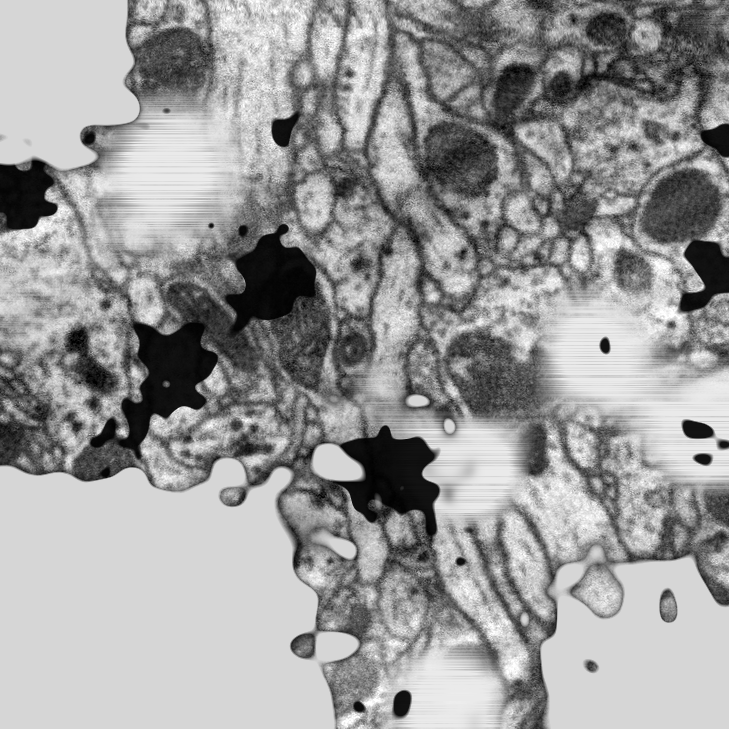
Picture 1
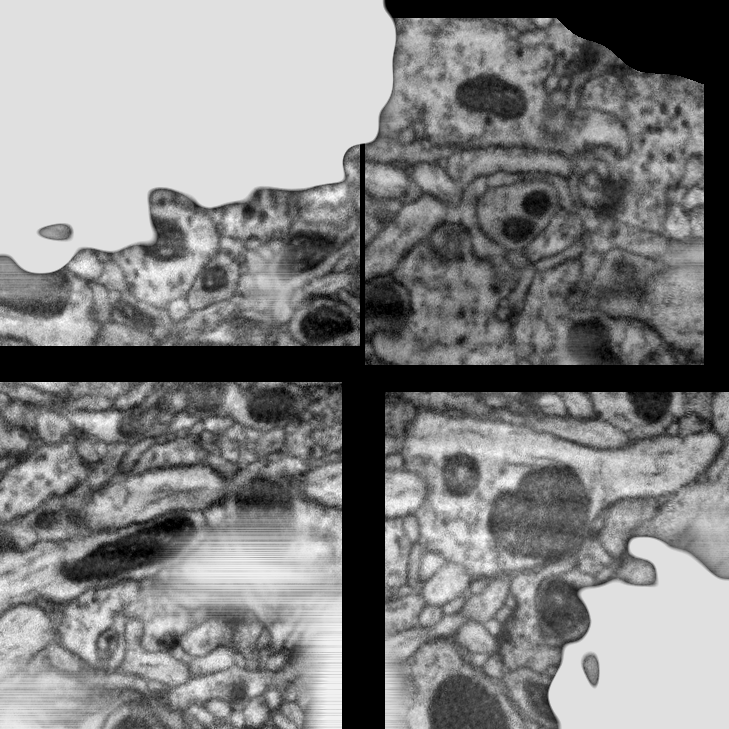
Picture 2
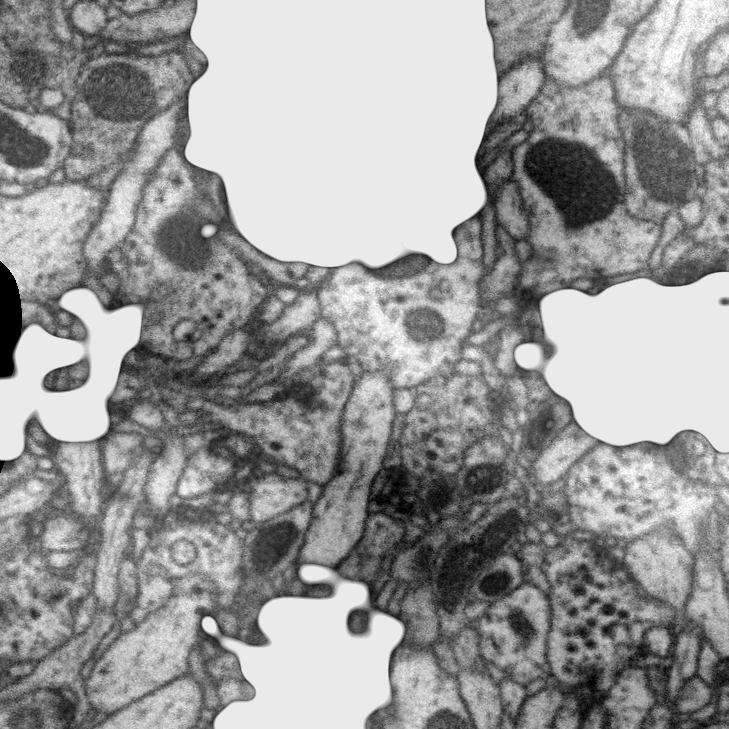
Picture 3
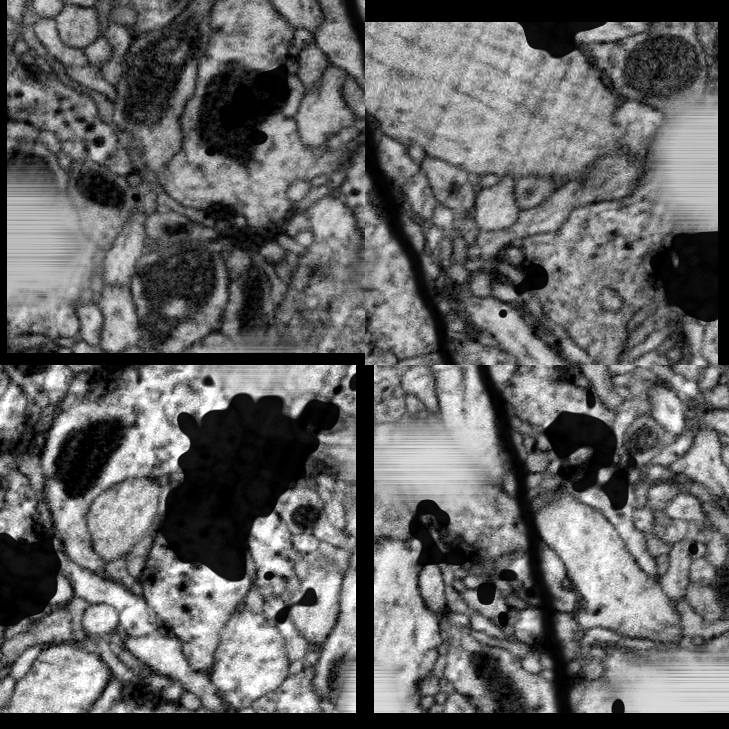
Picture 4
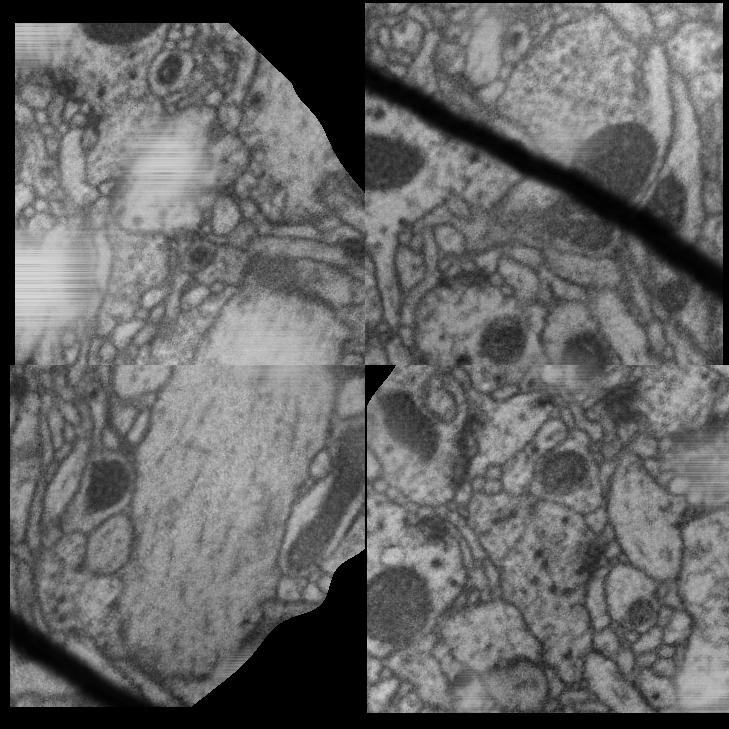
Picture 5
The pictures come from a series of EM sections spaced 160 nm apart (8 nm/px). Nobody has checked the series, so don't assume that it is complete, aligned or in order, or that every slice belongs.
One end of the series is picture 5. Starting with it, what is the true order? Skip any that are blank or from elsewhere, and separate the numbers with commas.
5, 4, 3, 2, 1

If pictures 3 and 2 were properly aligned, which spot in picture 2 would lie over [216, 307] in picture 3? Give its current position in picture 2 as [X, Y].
[417, 676]

